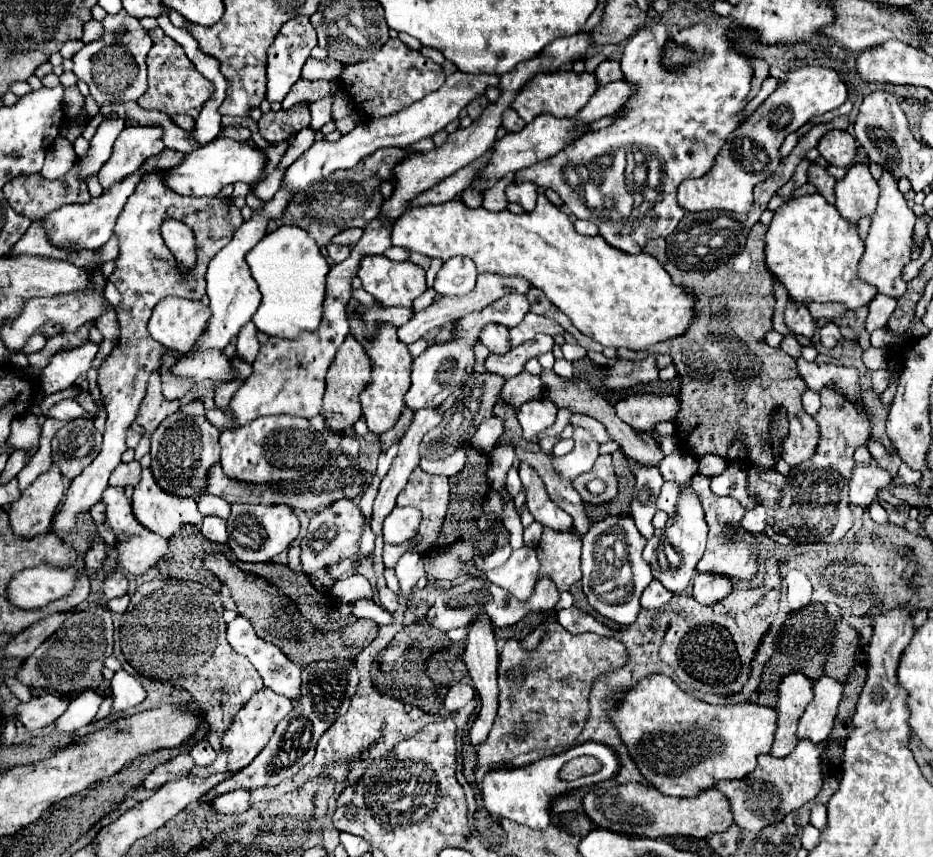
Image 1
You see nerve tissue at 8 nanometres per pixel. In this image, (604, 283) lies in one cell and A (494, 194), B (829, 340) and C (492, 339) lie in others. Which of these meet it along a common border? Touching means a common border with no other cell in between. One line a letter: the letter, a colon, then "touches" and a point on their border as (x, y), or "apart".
A: touches (491, 210)
B: apart
C: apart

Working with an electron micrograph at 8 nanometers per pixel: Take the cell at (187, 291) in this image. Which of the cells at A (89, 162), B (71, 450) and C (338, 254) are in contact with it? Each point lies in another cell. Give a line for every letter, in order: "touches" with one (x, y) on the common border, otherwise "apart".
A: apart
B: touches (92, 461)
C: apart

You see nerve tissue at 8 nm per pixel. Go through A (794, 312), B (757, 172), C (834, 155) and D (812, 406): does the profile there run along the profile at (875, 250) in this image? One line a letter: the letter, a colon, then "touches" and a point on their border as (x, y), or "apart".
A: apart
B: apart
C: apart
D: apart

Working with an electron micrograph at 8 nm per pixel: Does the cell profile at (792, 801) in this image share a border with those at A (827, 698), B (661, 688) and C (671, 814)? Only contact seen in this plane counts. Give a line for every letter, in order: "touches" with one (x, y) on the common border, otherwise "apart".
A: touches (810, 740)
B: touches (744, 775)
C: touches (726, 800)

